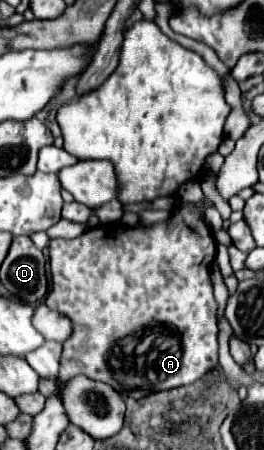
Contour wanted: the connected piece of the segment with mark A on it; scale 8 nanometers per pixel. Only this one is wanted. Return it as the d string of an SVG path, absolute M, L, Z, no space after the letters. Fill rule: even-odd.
M203 195L195 205L179 205L171 217L147 227L111 223L87 229L75 239L51 239L53 289L45 303L73 321L73 337L61 355L61 383L77 375L111 385L123 397L145 397L155 391L191 385L217 367L217 301L213 297L211 267L217 243L207 225L205 211L213 203Z

